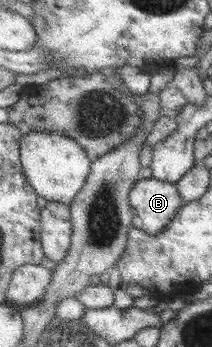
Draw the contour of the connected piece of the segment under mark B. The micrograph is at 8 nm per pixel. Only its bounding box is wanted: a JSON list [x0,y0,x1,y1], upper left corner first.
[130,177,185,236]

